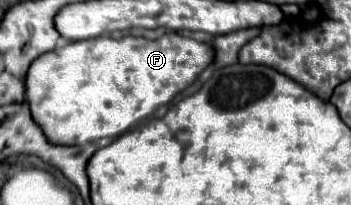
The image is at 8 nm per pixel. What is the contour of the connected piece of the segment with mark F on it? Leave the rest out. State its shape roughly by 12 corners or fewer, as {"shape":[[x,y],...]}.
{"shape":[[75,41],[25,79],[51,143],[117,137],[187,89],[211,45]]}

